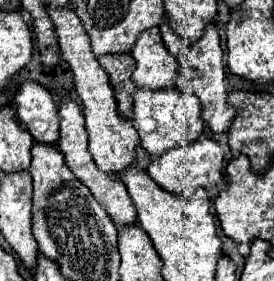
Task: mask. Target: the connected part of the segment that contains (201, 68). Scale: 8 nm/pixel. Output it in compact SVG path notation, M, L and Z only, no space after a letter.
M208 23L204 29L204 35L196 43L188 45L188 53L178 55L178 63L180 63L182 77L186 77L194 95L202 103L202 119L216 133L228 131L236 111L226 101L228 87L226 87L226 75L224 75L224 63L222 63L222 47L220 47L220 35L218 35L218 29L214 23Z

